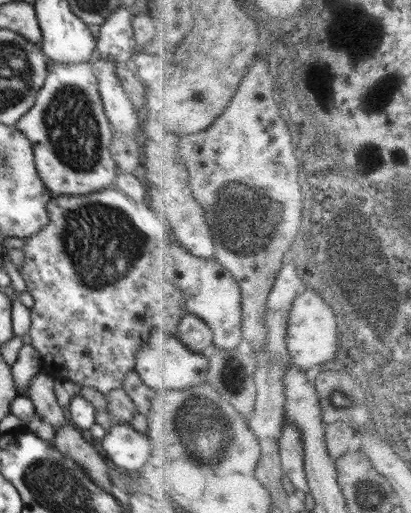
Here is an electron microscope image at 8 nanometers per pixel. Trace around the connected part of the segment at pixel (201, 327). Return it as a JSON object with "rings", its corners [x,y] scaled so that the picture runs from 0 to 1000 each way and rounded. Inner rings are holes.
{"rings":[[[462,608],[455,612],[438,634],[436,657],[479,688],[491,688],[523,673],[523,649],[513,634],[506,632],[487,614]]]}

